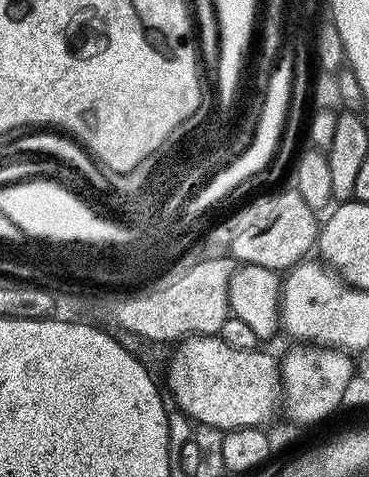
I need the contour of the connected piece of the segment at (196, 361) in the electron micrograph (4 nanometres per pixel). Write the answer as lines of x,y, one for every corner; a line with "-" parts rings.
193,335
193,336
190,336
184,340
182,340
182,342
180,342
178,344
178,346
176,346
174,348
174,350
175,349
176,349
176,351
173,352
171,355
171,360
169,360
167,363
167,387
168,388
166,387
166,390
169,392
169,395
170,395
169,390
171,390
171,395
173,398
175,398
174,406
176,408
178,408
178,410
182,411
183,414
186,415
188,419
194,421
196,424
204,423
205,425
209,425
210,427
218,427
219,430
224,432
224,433
229,432
229,431
236,431
236,429
238,429
239,427
262,428
264,425
267,425
267,424
263,424
263,423
269,422
270,419
274,417
275,410
277,410
278,407
280,410
280,407
281,407
281,367
280,367
280,364
277,362
277,359
274,359
274,357
271,356
269,352
263,351
264,349
256,349
253,351
250,351
249,349
233,349
233,345
225,345
225,341
223,339
219,338
218,335

